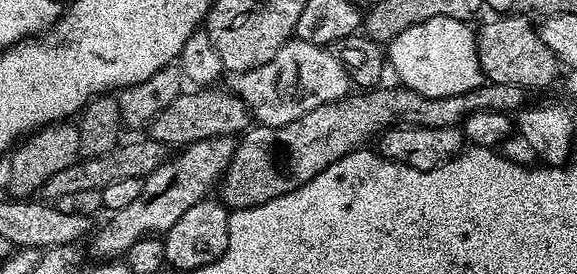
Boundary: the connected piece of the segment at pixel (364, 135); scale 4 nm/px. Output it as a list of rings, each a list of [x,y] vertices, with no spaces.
[[[482,82],[481,86],[467,93],[451,97],[423,97],[408,87],[378,86],[360,93],[350,93],[345,98],[319,105],[311,113],[303,113],[301,119],[278,127],[253,125],[237,139],[235,157],[227,165],[219,180],[220,202],[230,209],[263,205],[275,197],[283,197],[299,185],[307,185],[327,165],[335,165],[353,151],[360,151],[368,139],[396,127],[398,124],[410,127],[455,127],[464,124],[465,119],[476,111],[503,111],[516,113],[526,106],[526,88],[510,83]]]

